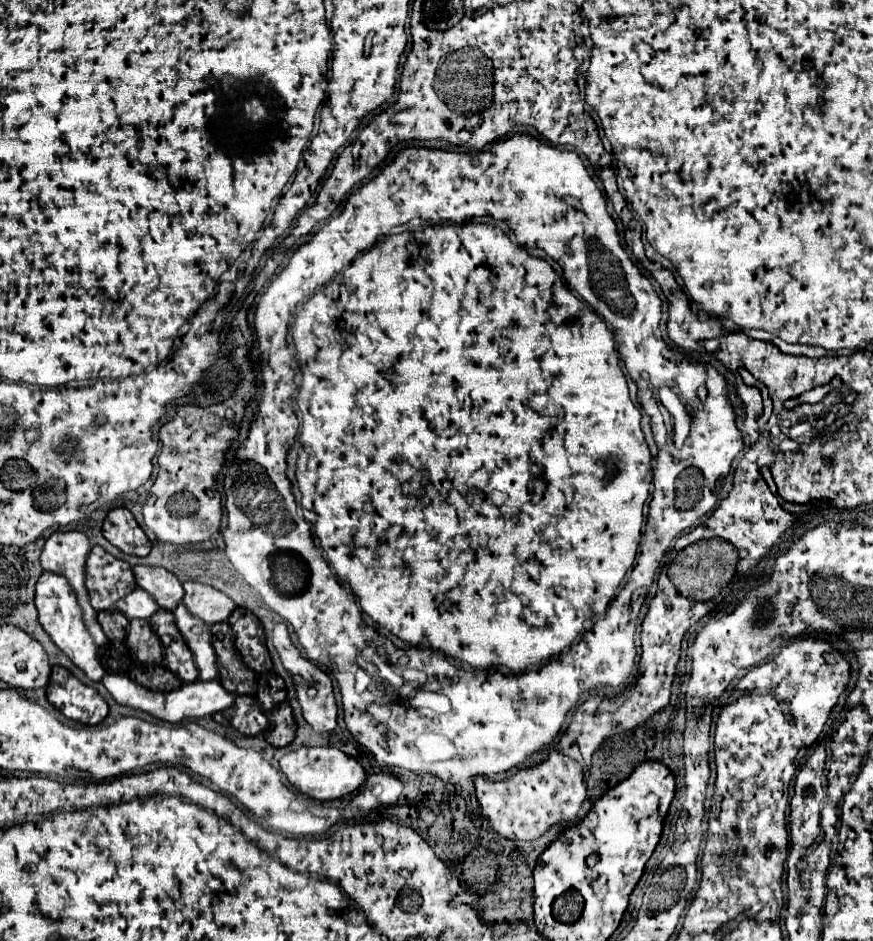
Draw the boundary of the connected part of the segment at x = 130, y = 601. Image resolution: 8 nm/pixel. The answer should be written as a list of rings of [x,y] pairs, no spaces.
[[[136,588],[134,592],[130,592],[128,596],[116,602],[116,610],[120,610],[128,620],[150,618],[158,610],[158,604],[148,592],[144,592],[142,588]]]

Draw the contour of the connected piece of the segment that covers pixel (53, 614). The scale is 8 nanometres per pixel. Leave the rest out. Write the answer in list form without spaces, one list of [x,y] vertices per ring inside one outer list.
[[[44,572],[40,576],[40,580],[36,582],[36,608],[38,608],[38,620],[40,626],[48,632],[48,636],[52,638],[52,642],[94,682],[100,682],[104,676],[104,668],[98,662],[98,654],[96,654],[96,646],[84,626],[82,620],[82,610],[76,602],[76,594],[72,590],[72,586],[68,584],[68,580],[64,576],[52,574],[52,572]]]

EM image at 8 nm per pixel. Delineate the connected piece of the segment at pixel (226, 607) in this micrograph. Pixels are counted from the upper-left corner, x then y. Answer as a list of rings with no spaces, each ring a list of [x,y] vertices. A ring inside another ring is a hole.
[[[184,582],[182,584],[186,594],[182,598],[182,604],[188,608],[190,614],[206,622],[208,626],[226,622],[236,604],[220,590],[200,584],[200,582]]]

